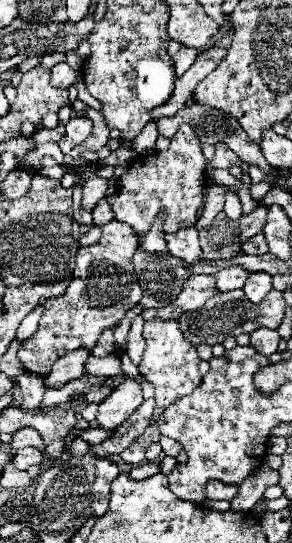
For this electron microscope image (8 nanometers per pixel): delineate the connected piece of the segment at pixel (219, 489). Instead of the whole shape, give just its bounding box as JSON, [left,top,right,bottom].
[205,480,239,500]

